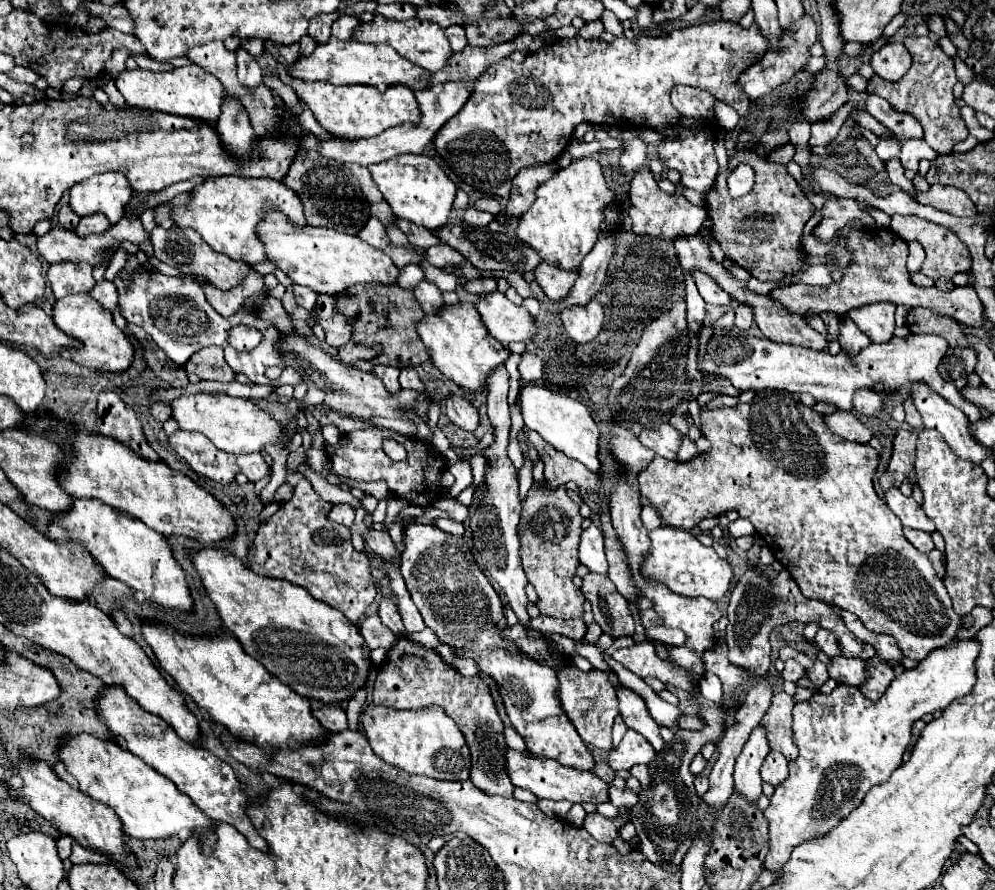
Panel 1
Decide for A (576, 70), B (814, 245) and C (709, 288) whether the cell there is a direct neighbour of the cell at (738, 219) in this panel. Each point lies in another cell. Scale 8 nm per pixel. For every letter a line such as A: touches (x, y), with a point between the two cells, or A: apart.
A: touches (713, 184)
B: touches (801, 247)
C: apart

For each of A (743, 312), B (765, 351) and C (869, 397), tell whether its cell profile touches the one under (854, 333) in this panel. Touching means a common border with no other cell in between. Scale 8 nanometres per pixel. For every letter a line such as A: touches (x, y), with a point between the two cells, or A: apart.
A: apart
B: touches (857, 353)
C: apart

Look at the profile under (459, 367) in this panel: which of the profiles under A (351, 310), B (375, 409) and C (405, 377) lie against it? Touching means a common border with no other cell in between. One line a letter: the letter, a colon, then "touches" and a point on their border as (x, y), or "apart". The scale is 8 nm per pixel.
A: touches (420, 338)
B: apart
C: apart

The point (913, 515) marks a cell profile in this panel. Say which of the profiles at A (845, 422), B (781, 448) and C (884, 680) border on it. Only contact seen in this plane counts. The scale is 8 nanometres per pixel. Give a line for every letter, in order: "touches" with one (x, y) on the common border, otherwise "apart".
A: apart
B: touches (894, 512)
C: apart

